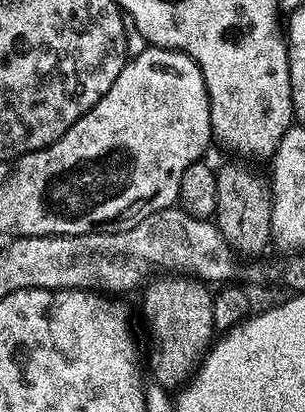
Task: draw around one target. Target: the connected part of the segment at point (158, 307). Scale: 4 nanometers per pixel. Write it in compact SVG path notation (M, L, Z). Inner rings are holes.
M155 277L146 284L142 292L143 309L151 315L151 329L156 343L151 367L155 370L154 382L158 386L182 388L198 372L211 350L217 330L213 317L213 295L207 291L210 291L208 284L194 277Z

